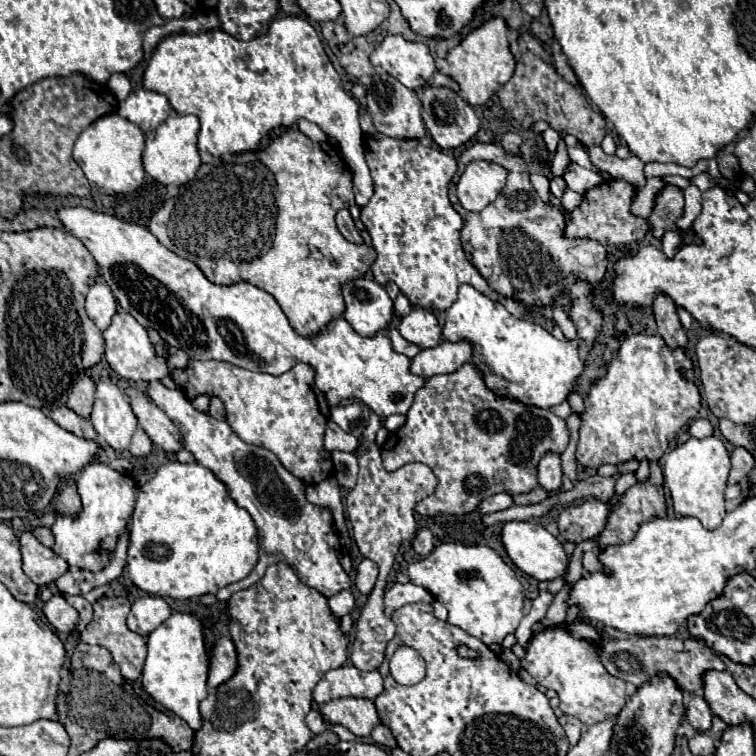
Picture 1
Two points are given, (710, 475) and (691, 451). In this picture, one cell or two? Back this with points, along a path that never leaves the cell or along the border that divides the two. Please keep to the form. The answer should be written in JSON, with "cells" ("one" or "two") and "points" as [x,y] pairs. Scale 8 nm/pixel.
{"cells":"one","points":[[702,460]]}

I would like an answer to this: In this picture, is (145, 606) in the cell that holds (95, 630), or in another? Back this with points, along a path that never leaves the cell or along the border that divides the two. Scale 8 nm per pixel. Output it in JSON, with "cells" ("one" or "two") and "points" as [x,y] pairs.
{"cells":"two","points":[[132,601],[131,611],[130,614],[127,616],[128,629],[131,629],[134,633],[139,633],[140,635],[143,635],[146,639]]}

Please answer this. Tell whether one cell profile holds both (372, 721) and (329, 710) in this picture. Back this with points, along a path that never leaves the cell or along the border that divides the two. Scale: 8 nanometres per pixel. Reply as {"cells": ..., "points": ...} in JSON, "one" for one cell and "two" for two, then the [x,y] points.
{"cells":"one","points":[[341,703]]}

